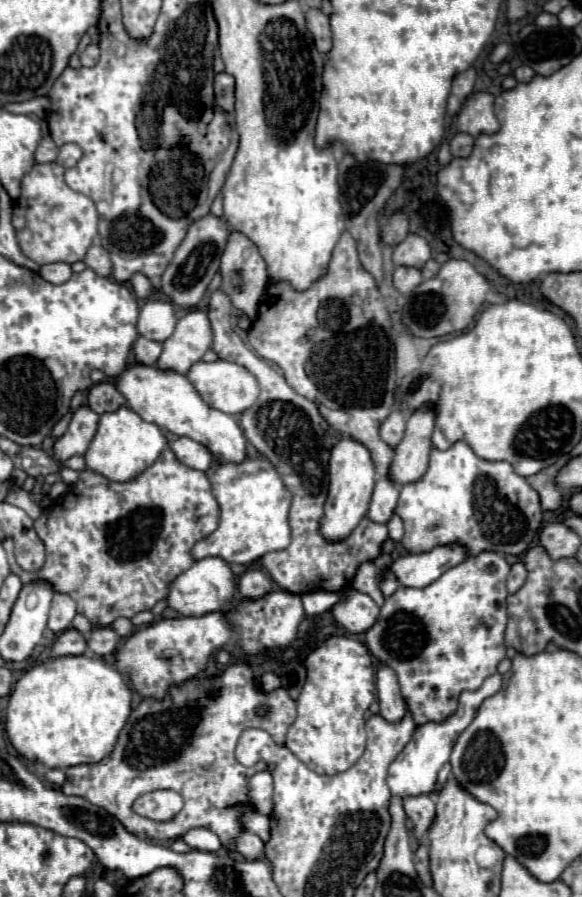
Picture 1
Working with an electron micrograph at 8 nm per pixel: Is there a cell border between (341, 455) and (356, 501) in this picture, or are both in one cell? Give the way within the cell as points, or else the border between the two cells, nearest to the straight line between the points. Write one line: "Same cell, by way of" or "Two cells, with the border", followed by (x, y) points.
Same cell, by way of (350, 461), (357, 498)

